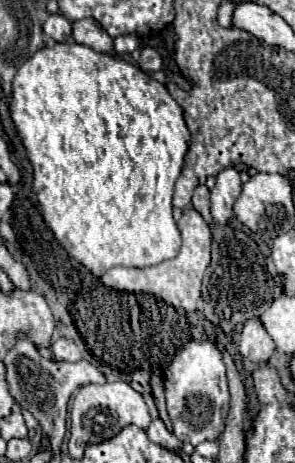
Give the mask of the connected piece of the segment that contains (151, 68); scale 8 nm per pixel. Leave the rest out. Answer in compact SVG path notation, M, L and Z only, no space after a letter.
M146 47L140 55L140 69L146 73L154 73L154 71L162 71L162 59L158 55L158 51L154 51L152 47Z

